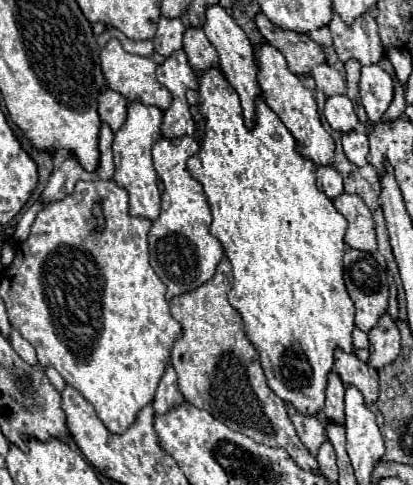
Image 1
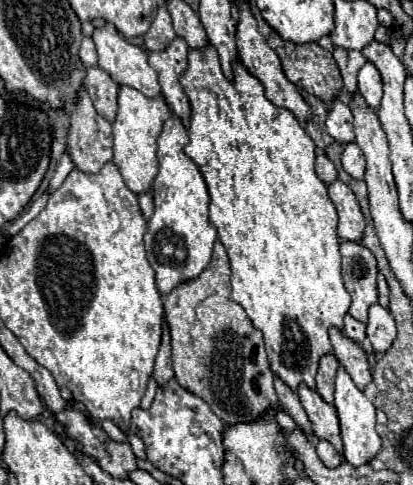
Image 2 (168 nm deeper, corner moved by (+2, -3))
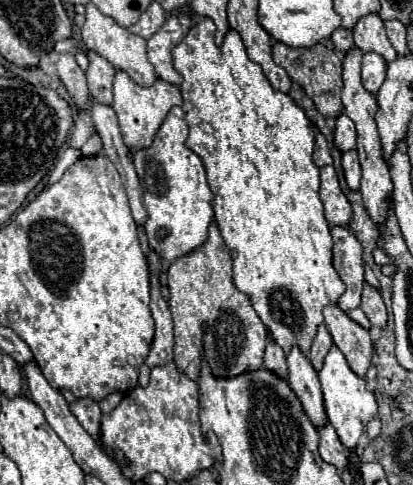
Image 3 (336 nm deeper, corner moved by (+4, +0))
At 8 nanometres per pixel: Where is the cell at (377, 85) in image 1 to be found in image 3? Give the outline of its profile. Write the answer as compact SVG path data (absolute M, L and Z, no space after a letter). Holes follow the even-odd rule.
M365 53L363 55L363 67L361 67L361 77L363 77L363 87L369 93L377 93L379 87L385 81L385 61L377 53Z

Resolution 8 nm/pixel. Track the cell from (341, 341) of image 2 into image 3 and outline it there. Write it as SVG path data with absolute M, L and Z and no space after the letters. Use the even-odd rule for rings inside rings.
M327 305L323 309L323 315L325 315L325 325L333 337L333 343L345 355L351 371L357 377L365 377L373 355L369 331L351 321L345 315L345 311L341 311L337 305Z

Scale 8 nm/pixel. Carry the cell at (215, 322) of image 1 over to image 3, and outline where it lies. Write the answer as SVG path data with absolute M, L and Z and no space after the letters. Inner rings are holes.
M213 221L209 225L209 239L205 245L201 245L199 249L191 251L185 257L179 257L167 271L169 281L169 309L173 315L173 323L175 323L175 365L181 373L187 373L187 377L191 377L193 381L199 379L201 373L201 363L203 359L207 361L207 365L211 367L213 377L239 377L247 371L257 371L263 367L263 353L265 353L265 345L267 345L267 329L263 325L263 321L257 317L257 313L253 311L249 299L245 293L241 293L235 285L233 285L233 273L231 273L233 261L229 255L229 249L225 247L217 223Z

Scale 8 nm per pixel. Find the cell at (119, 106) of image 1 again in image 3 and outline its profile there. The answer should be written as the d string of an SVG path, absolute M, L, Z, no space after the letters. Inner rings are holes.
M89 51L89 69L87 69L87 85L97 103L111 105L113 103L113 77L115 77L115 67L97 55L95 51Z

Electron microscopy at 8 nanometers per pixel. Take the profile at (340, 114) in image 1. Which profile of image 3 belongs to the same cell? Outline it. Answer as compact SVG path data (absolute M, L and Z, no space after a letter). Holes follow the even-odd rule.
M341 113L335 121L335 145L337 145L337 149L339 151L355 149L355 137L357 137L357 133L355 133L353 121L345 113Z

